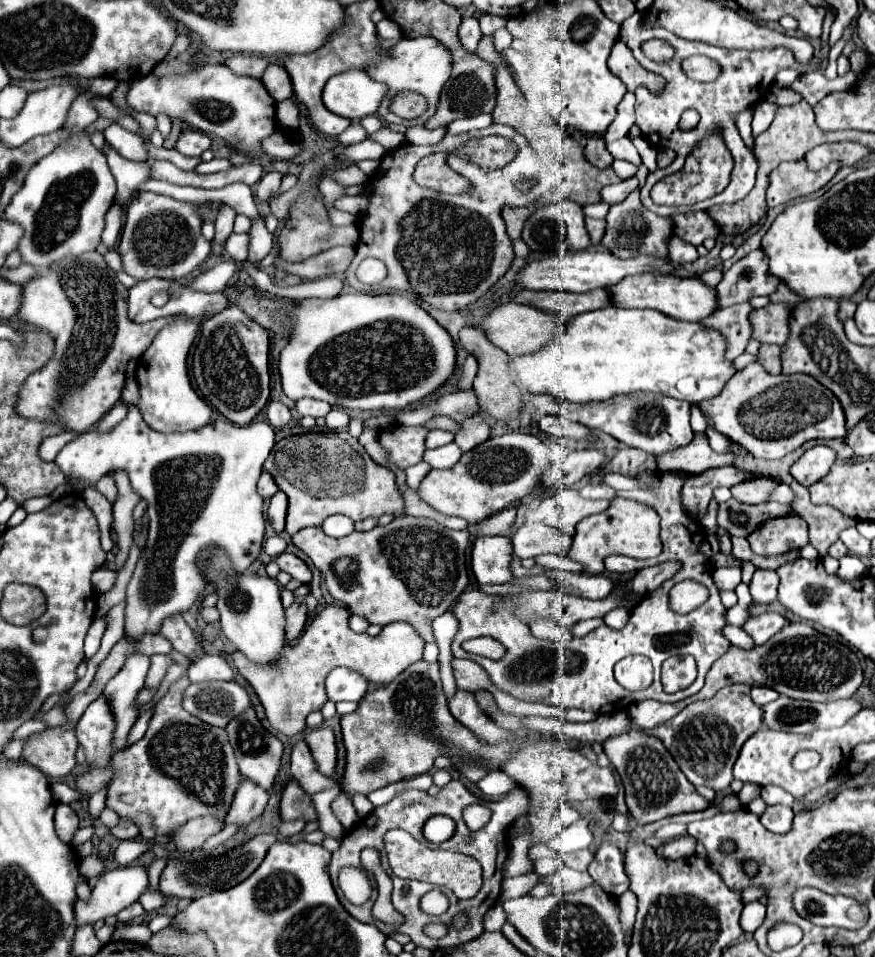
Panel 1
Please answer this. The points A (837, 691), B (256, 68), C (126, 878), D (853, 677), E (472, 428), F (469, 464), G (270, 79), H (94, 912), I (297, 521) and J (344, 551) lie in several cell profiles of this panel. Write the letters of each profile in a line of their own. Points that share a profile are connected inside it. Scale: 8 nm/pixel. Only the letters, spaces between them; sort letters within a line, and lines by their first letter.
A D
B
C H
E
F
G
I
J

